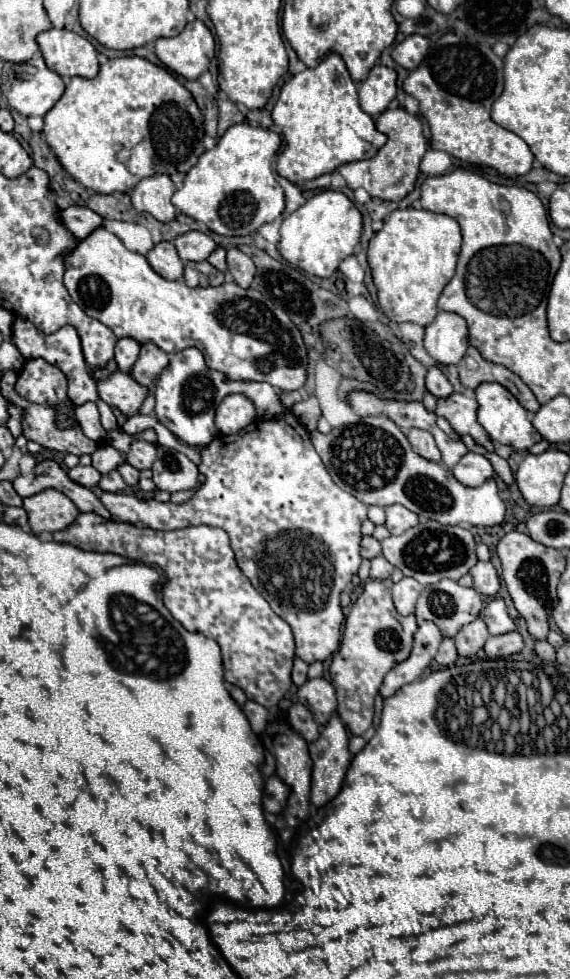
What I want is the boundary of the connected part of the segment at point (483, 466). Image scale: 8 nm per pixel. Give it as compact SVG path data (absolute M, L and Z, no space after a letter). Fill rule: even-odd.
M469 451L455 467L451 467L451 473L465 487L479 487L481 483L491 479L495 471L485 455Z

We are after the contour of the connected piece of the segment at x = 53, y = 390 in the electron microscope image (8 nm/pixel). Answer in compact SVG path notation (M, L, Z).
M31 359L23 365L19 373L19 381L15 385L21 397L29 401L51 401L51 405L67 405L63 413L59 413L59 425L67 425L73 419L71 401L67 401L67 379L63 377L61 369L47 365L43 359Z

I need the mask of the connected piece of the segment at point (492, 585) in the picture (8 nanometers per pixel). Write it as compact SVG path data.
M477 561L477 565L469 573L473 577L473 587L477 593L491 597L491 599L497 597L501 583L499 583L499 575L491 561Z

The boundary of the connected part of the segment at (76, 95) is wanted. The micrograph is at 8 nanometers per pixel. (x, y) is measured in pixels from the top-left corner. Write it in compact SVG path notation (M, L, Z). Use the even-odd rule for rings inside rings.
M143 57L109 59L93 79L71 77L61 99L45 115L43 135L63 169L83 187L103 195L129 193L141 179L157 173L187 173L205 151L201 145L203 115L191 93L171 71Z

